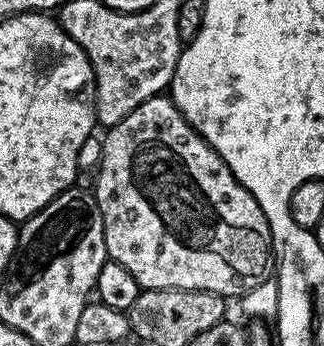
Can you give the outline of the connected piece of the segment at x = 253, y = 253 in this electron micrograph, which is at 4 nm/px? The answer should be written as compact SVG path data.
M172 97L143 100L135 112L104 133L97 183L91 186L91 193L103 216L108 261L123 264L142 290L202 290L215 292L226 300L245 295L271 277L273 237L263 208L235 180L215 148L187 124Z

